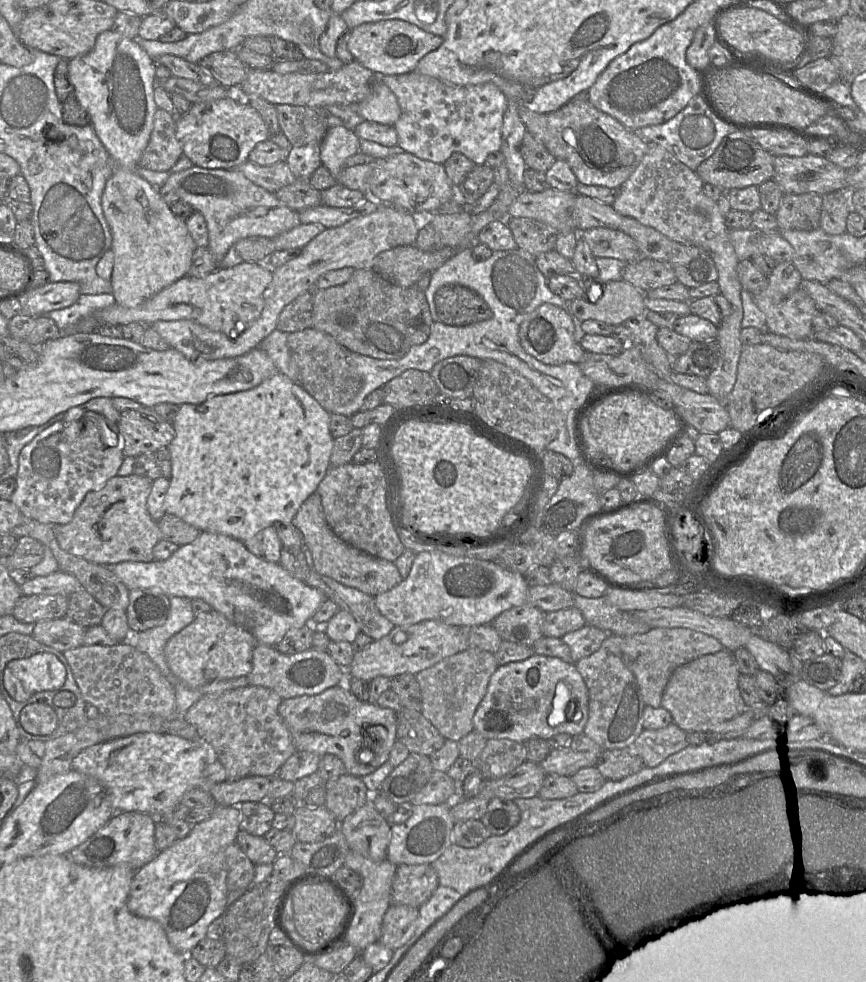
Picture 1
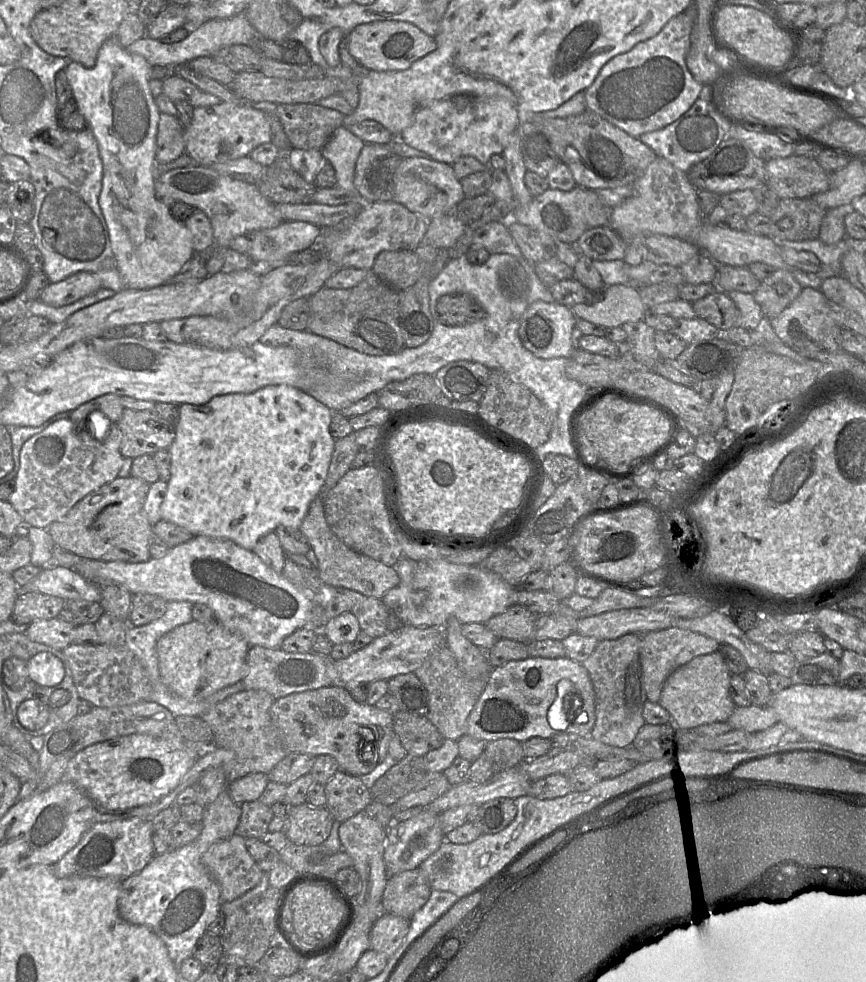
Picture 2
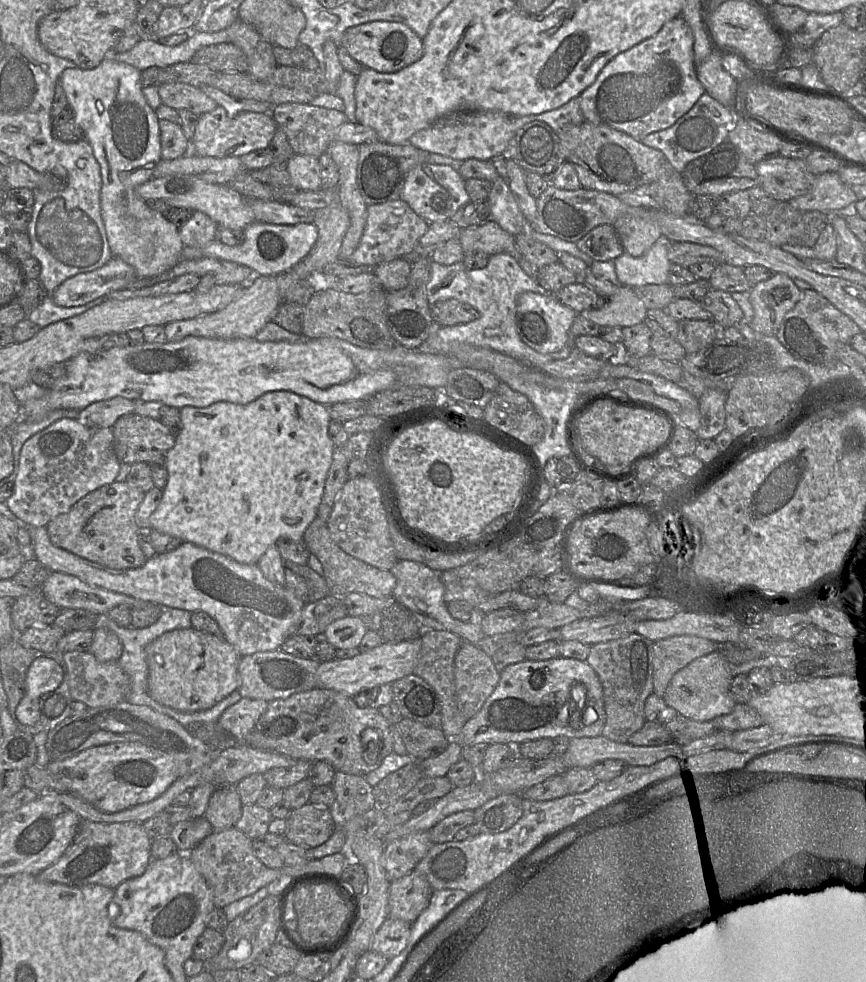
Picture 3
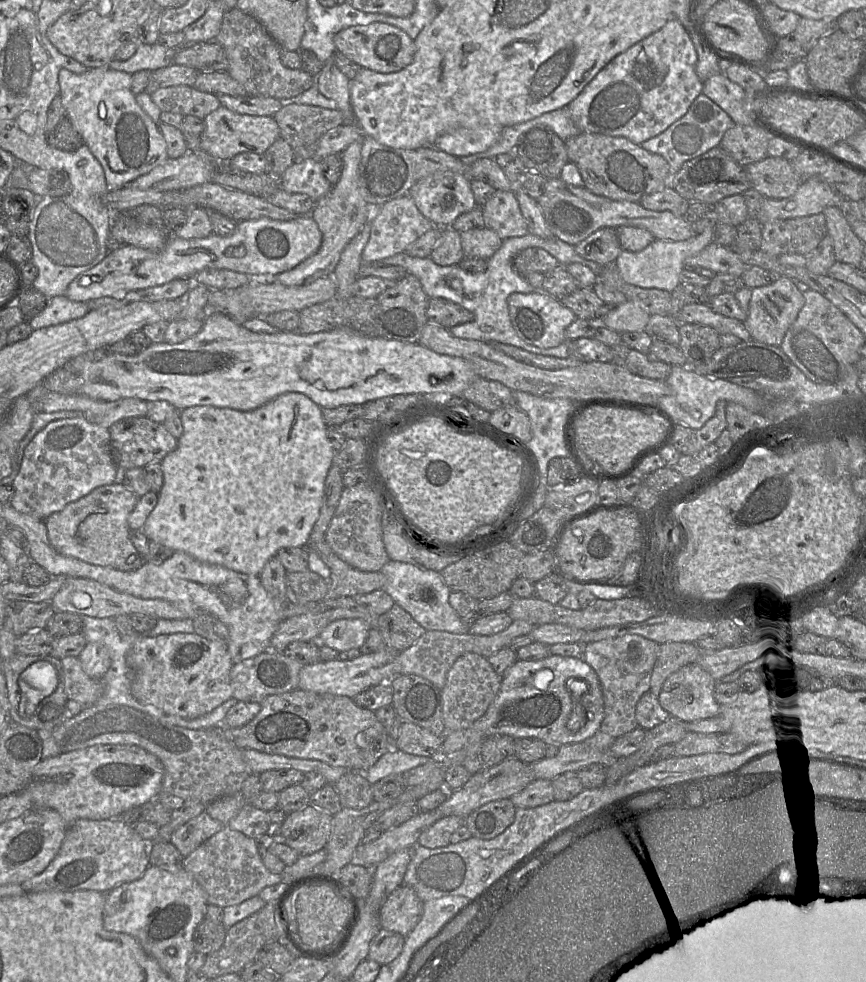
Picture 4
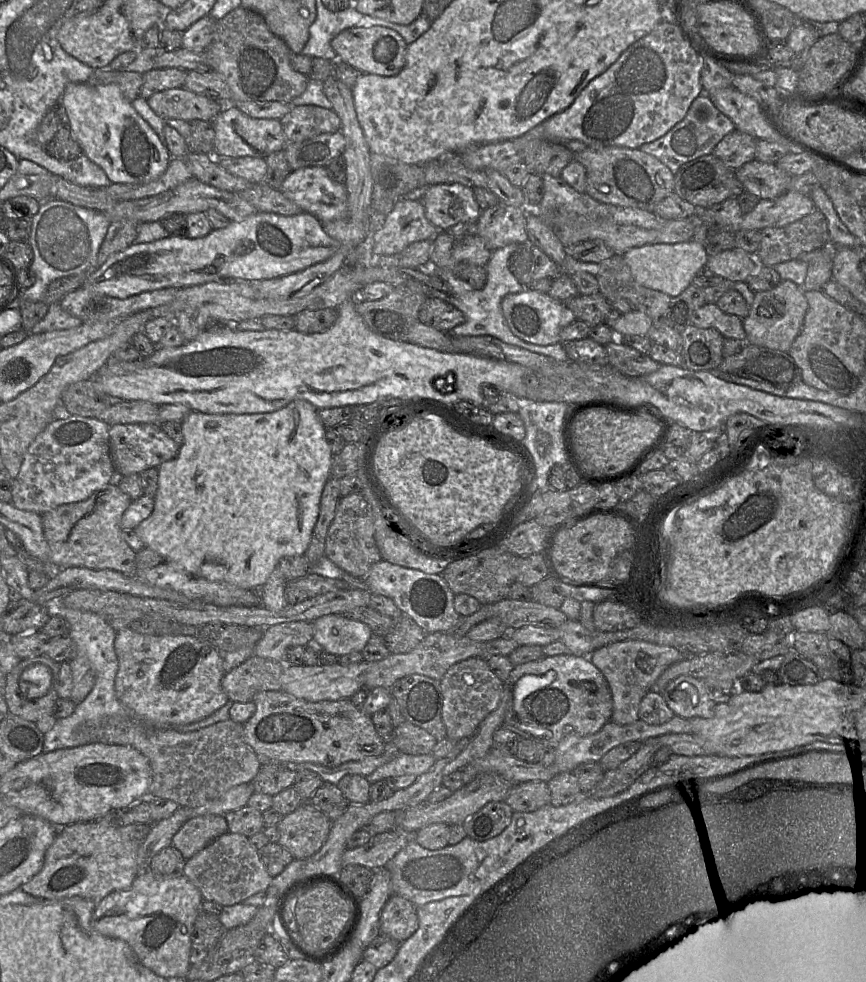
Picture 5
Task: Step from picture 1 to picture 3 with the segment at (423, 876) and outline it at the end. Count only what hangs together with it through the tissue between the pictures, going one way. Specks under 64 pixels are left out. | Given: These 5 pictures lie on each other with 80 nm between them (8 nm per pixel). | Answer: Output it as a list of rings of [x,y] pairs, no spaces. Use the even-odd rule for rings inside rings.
[[[415,871],[390,883],[388,918],[412,924],[429,904],[434,890]]]

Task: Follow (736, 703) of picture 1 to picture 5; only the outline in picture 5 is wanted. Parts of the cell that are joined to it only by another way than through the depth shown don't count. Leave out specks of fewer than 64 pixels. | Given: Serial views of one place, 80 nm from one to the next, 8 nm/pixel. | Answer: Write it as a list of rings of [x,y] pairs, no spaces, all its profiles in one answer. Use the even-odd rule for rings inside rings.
[[[678,676],[664,688],[662,696],[674,714],[684,719],[712,718],[715,714],[716,703],[709,698],[709,687],[697,677]]]

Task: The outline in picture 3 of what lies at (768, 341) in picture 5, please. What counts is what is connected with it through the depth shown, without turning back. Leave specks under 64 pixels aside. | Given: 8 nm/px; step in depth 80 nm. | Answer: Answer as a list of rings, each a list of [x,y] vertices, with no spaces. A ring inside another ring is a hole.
[[[774,273],[771,278],[761,281],[750,289],[750,303],[754,316],[749,324],[758,336],[776,336],[785,315],[801,299],[801,290],[784,273]]]

